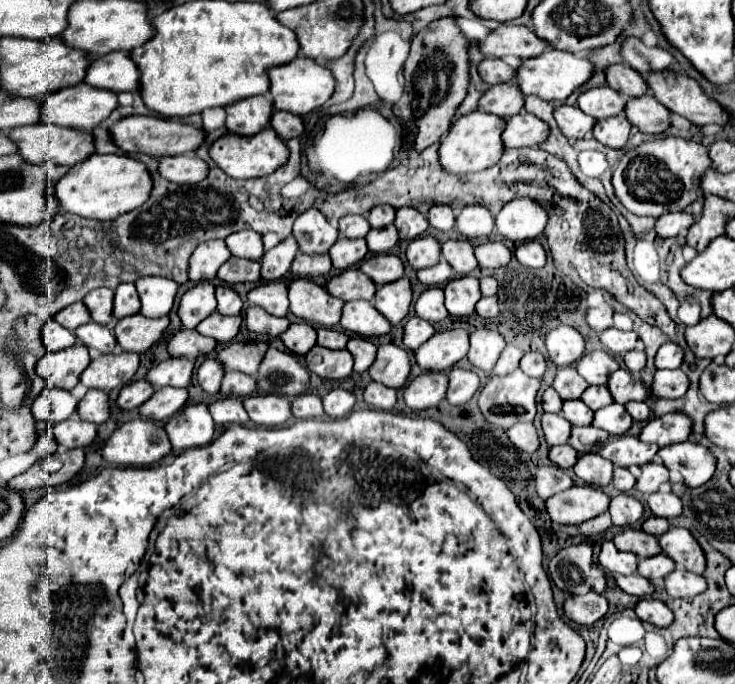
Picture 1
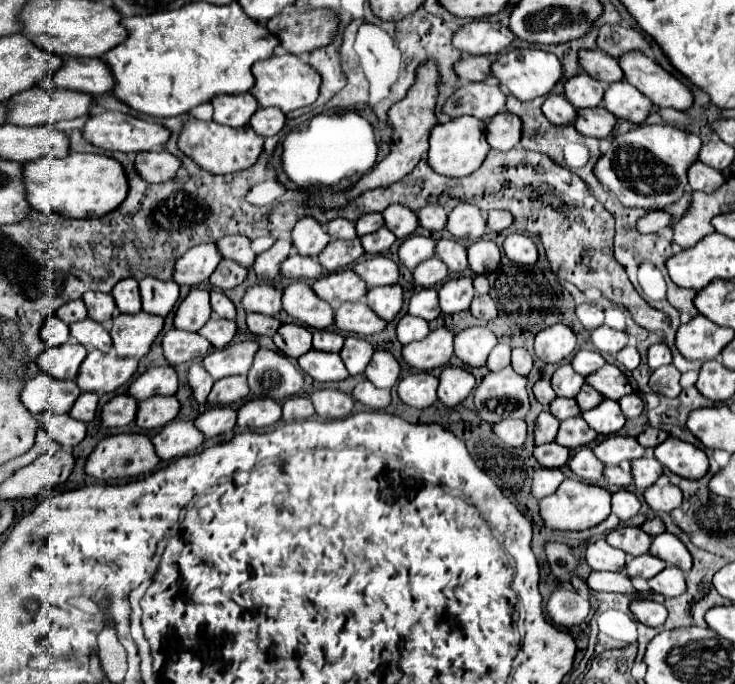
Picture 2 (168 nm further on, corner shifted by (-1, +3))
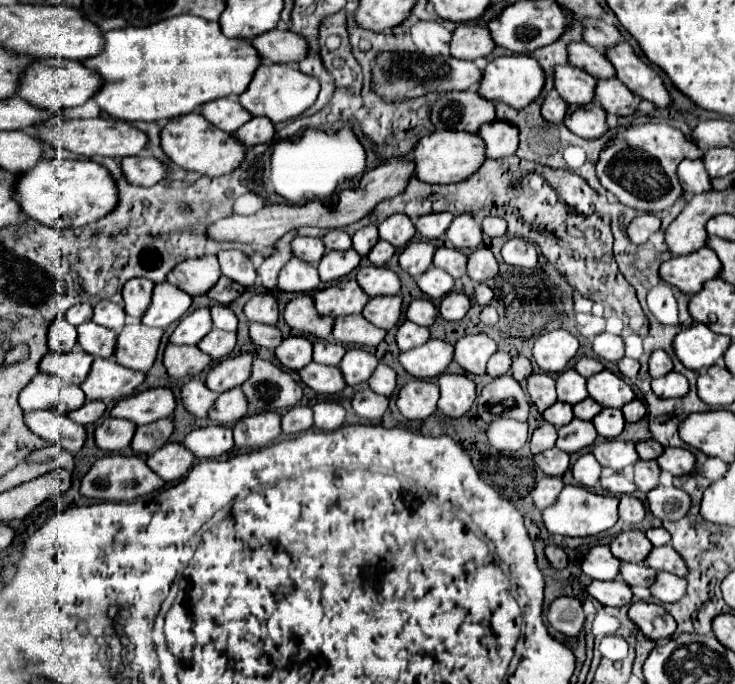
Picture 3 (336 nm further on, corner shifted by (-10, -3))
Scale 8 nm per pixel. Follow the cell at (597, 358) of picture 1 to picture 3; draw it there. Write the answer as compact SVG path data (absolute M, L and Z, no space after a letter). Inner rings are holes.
M580 358L578 364L576 364L576 370L578 370L584 378L590 378L590 376L602 372L604 366L602 366L600 360L594 360L594 358Z

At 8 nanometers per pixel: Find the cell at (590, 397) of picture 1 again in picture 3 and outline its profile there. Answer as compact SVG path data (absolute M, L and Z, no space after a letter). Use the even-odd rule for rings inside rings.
M586 398L574 406L574 416L580 420L592 420L600 410L602 410L602 406L596 400Z

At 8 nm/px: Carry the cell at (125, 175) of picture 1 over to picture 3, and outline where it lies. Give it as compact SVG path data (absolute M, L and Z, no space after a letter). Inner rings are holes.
M50 158L40 160L36 168L20 176L14 198L28 218L60 230L84 226L108 216L118 206L118 188L108 168L94 160Z

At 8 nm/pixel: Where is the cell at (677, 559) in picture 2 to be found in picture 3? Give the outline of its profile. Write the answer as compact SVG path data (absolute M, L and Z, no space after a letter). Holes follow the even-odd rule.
M670 544L654 548L648 554L648 560L644 560L644 562L648 566L656 568L658 572L672 572L676 576L688 576L688 566L686 566L684 558Z

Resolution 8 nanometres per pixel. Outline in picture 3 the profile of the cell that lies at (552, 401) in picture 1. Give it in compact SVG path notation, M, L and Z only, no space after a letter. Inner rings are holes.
M532 374L528 378L528 386L526 386L526 392L530 394L532 402L536 404L536 408L540 412L544 412L546 408L550 408L558 396L556 396L556 386L554 386L554 380L546 374Z

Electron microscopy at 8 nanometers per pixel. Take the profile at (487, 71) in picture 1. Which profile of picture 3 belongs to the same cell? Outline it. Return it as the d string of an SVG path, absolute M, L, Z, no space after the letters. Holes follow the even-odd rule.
M382 52L372 66L372 80L376 92L386 100L424 96L428 92L468 90L480 84L482 70L474 62L458 60L452 56L424 56L422 52Z

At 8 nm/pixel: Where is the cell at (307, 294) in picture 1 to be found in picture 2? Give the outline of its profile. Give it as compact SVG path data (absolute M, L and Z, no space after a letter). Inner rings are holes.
M293 282L283 290L283 310L297 322L315 330L327 330L333 324L333 308L319 302L315 292L305 282Z

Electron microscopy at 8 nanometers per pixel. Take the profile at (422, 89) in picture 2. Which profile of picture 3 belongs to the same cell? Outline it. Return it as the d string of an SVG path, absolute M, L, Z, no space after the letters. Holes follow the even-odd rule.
M392 156L392 158L386 158L378 168L364 172L358 188L348 188L348 190L338 192L334 206L328 206L322 200L312 200L306 204L292 204L292 206L290 204L272 204L272 206L262 208L260 212L256 212L252 216L234 214L234 216L228 216L224 220L218 220L216 224L208 226L208 236L212 236L214 240L232 240L232 242L272 246L286 232L292 232L300 226L316 226L316 228L328 228L328 230L344 228L344 226L354 224L360 218L368 216L380 200L392 198L392 196L404 192L404 188L408 186L408 180L414 174L414 168L416 168L416 164L412 158Z

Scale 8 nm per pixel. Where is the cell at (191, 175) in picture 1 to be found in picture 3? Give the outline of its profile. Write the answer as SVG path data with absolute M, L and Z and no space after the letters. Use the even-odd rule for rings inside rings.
M152 154L128 156L122 160L122 168L124 176L128 176L128 182L136 186L154 186L170 174L170 168Z

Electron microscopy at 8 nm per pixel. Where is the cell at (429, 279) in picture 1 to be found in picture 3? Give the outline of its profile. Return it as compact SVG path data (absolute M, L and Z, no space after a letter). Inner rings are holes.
M432 266L418 278L418 286L428 298L444 298L452 292L454 278L448 276L448 272Z

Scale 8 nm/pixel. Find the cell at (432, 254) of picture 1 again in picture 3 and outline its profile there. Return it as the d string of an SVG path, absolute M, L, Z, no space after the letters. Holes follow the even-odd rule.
M412 242L404 248L404 252L398 258L400 268L404 272L408 272L410 276L420 276L422 272L426 272L432 266L434 252L436 252L436 248L430 242Z

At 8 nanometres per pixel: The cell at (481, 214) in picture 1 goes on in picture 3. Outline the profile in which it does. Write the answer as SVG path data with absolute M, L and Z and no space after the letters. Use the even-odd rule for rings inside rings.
M460 214L452 220L446 238L454 248L478 248L482 244L482 224L472 214Z

